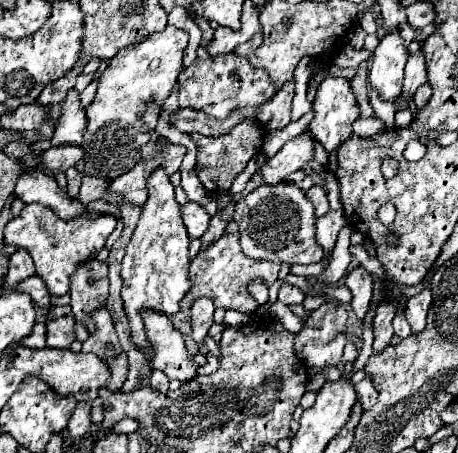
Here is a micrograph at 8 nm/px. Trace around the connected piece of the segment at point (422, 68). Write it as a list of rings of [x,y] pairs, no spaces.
[[[423,50],[415,52],[409,56],[409,62],[405,66],[405,84],[403,84],[403,92],[401,96],[395,100],[397,108],[405,108],[407,106],[407,96],[413,96],[415,90],[419,86],[423,86],[427,82],[427,66],[425,66],[425,54]]]

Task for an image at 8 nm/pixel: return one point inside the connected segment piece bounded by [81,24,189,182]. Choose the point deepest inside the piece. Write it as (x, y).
(120, 120)

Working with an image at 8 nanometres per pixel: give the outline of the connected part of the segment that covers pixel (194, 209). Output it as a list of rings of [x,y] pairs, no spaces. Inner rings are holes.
[[[187,202],[181,208],[181,218],[183,218],[185,226],[187,226],[187,234],[189,234],[191,240],[201,238],[207,232],[209,220],[211,220],[211,216],[199,204],[195,204],[195,202]]]

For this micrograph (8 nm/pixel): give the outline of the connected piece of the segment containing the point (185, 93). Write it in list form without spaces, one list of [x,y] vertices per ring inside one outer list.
[[[235,52],[207,60],[195,60],[187,70],[179,74],[179,84],[181,84],[179,94],[181,108],[201,110],[215,118],[225,118],[237,108],[259,106],[271,100],[275,94],[275,86],[271,84],[267,72],[263,72],[263,68],[251,66],[245,56],[237,56]]]

